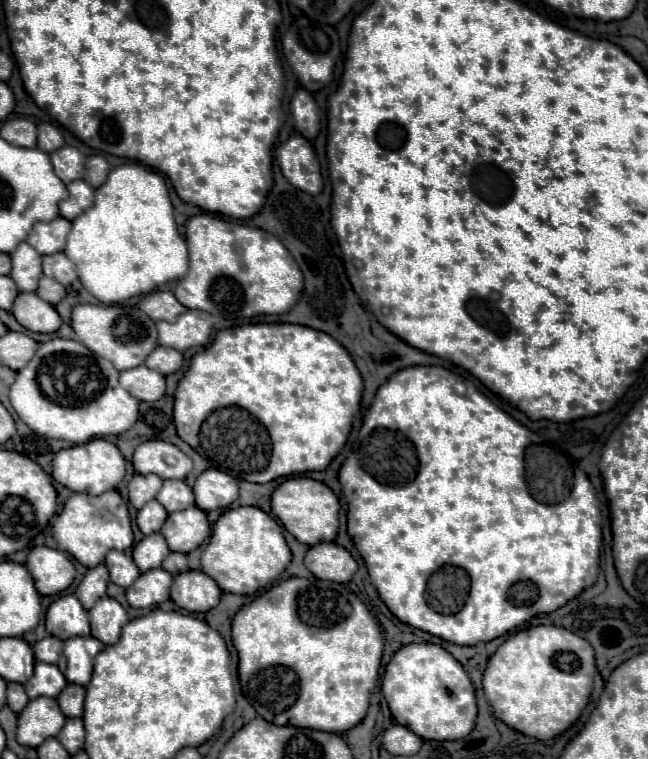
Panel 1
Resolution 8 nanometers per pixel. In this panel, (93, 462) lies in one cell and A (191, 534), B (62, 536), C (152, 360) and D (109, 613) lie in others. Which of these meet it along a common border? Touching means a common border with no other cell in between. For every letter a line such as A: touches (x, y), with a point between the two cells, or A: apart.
A: apart
B: touches (94, 494)
C: apart
D: apart

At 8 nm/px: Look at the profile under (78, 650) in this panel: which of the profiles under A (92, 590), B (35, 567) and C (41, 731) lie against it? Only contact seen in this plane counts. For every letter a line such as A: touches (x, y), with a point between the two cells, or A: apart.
A: apart
B: apart
C: apart

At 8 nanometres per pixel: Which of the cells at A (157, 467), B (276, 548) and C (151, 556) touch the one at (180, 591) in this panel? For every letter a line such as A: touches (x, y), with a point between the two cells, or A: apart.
A: apart
B: touches (213, 580)
C: apart

